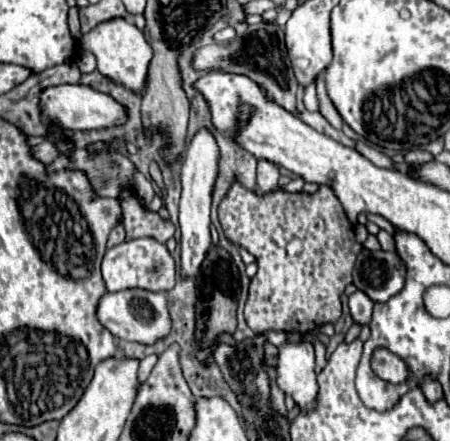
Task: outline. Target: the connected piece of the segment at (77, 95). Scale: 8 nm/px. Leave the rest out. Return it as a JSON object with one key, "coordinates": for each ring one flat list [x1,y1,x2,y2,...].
{"coordinates":[[63,84,63,86,47,88,39,98,39,106,45,118,69,130,113,128,113,126,123,126,129,118,129,110,123,104,119,104,115,98,91,86,83,86,83,84]]}

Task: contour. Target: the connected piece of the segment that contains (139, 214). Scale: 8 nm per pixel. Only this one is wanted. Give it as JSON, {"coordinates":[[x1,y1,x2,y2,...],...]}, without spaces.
{"coordinates":[[123,192,119,198,121,206,125,206,125,240,135,240,141,236,153,236,159,242,167,242,175,234,175,226,159,218,159,214,147,212,141,208,137,196]]}

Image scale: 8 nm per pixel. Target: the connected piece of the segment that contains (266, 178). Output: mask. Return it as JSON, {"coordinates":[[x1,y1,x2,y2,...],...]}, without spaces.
{"coordinates":[[259,160,257,166,257,194,271,194,279,190,279,170,273,162]]}

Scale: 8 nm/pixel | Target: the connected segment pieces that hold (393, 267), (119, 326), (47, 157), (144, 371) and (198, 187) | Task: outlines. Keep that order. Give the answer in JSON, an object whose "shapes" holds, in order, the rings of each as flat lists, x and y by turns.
{"shapes":[[[365,250,357,256,353,270,353,284,365,292,373,302,387,302,405,286,407,266,395,252]],[[123,290,117,294,107,292,97,306,97,318,113,336,139,342,145,346,153,346,155,342,167,338,173,328,167,296,163,292,147,292,147,290]],[[27,138,27,144,31,148,33,158,45,166,49,166,57,158,57,150,47,138]],[[147,356,141,364,139,364,139,374,137,374,137,380,139,380,139,386,145,382,145,378,149,376,149,372,151,372,151,368,155,366,155,362,157,362,158,356]],[[199,128,191,138,185,160,181,166,181,204,179,204,179,224,181,224,181,272,183,276,195,276,199,266,211,246,209,236,209,212,211,212,211,194,219,168,219,146,209,128]]]}

